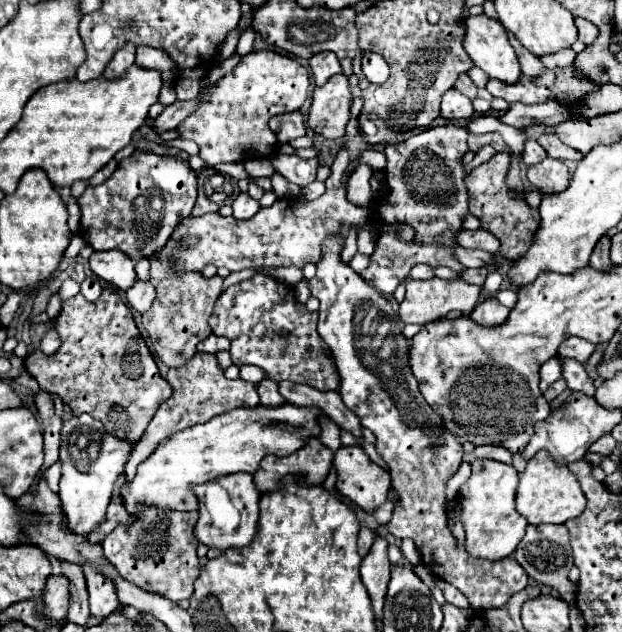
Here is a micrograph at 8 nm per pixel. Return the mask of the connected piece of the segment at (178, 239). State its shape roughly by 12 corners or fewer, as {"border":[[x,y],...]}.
{"border":[[339,148],[327,192],[279,198],[251,220],[189,216],[155,252],[175,272],[317,264],[361,228]]}

